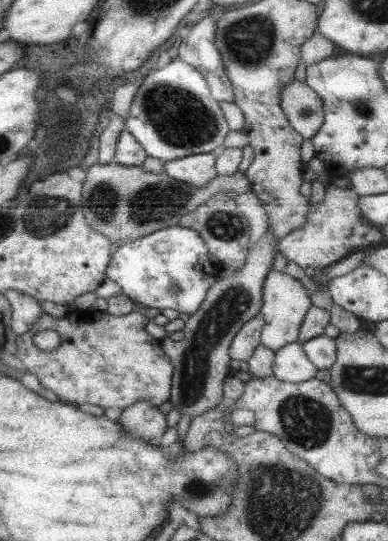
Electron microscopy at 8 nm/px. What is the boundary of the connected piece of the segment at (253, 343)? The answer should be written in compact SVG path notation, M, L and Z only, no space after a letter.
M259 313L239 330L229 347L231 359L247 362L252 357L253 351L261 344L261 332L264 325L264 318Z

